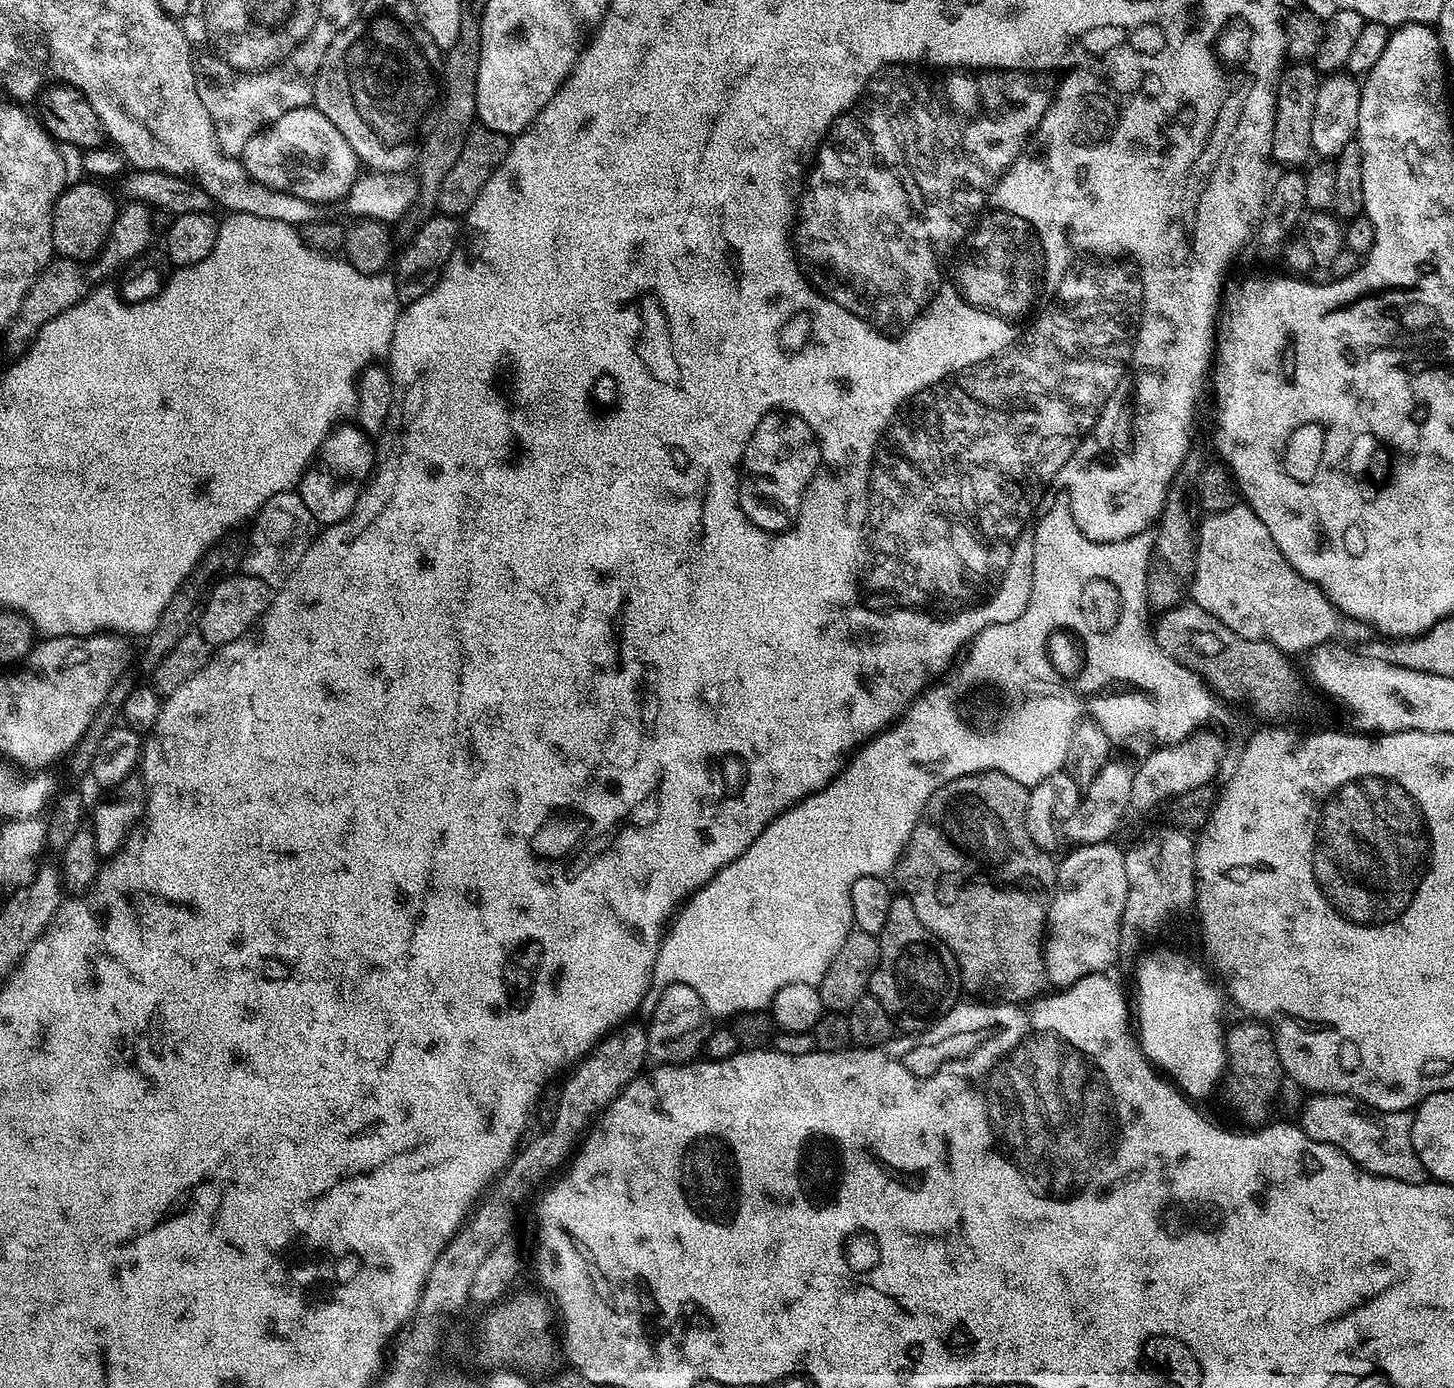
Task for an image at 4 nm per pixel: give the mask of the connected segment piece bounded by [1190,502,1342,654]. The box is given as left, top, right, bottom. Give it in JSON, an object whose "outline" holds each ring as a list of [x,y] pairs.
{"outline":[[[1237,502],[1230,505],[1226,510],[1205,515],[1203,519],[1204,521],[1201,524],[1199,521],[1198,531],[1195,533],[1196,557],[1192,562],[1192,579],[1190,581],[1191,603],[1202,606],[1202,610],[1214,614],[1214,618],[1218,618],[1218,622],[1222,622],[1222,626],[1230,626],[1230,630],[1234,630],[1234,634],[1238,634],[1247,640],[1265,640],[1285,654],[1304,651],[1304,653],[1307,653],[1309,650],[1317,648],[1320,644],[1329,643],[1335,637],[1332,635],[1340,628],[1340,620],[1342,621],[1341,613],[1336,611],[1335,606],[1330,603],[1326,598],[1326,594],[1319,586],[1306,578],[1302,578],[1302,574],[1298,574],[1298,570],[1294,570],[1294,566],[1290,566],[1290,562],[1286,562],[1282,550],[1278,550],[1278,546],[1274,546],[1274,538],[1270,538],[1270,530],[1266,530],[1266,526],[1262,526],[1260,519],[1249,510],[1247,504]]]}

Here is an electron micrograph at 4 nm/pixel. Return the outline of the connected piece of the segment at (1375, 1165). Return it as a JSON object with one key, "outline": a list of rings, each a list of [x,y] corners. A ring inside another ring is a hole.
{"outline":[[[1329,1092],[1312,1094],[1303,1101],[1299,1109],[1298,1123],[1310,1138],[1314,1138],[1323,1144],[1334,1146],[1342,1150],[1351,1158],[1359,1168],[1365,1172],[1372,1172],[1375,1176],[1394,1178],[1398,1182],[1410,1182],[1411,1184],[1423,1184],[1426,1173],[1420,1159],[1412,1148],[1412,1112],[1378,1112],[1365,1110],[1360,1101],[1353,1100],[1351,1096],[1335,1096]]]}

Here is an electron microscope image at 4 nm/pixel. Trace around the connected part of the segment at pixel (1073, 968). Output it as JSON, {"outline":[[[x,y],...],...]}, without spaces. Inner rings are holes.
{"outline":[[[1116,842],[1081,844],[1059,861],[1056,870],[1056,891],[1050,905],[1050,939],[1046,944],[1044,962],[1048,965],[1048,979],[1056,986],[1067,986],[1090,974],[1107,973],[1108,967],[1120,956],[1120,925],[1124,922],[1124,907],[1128,897],[1125,849]]]}

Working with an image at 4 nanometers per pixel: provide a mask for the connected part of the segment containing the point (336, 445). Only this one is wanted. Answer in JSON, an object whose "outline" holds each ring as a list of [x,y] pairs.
{"outline":[[[346,422],[329,431],[324,445],[299,482],[298,491],[317,525],[341,524],[354,510],[374,472],[374,444],[359,426]]]}

